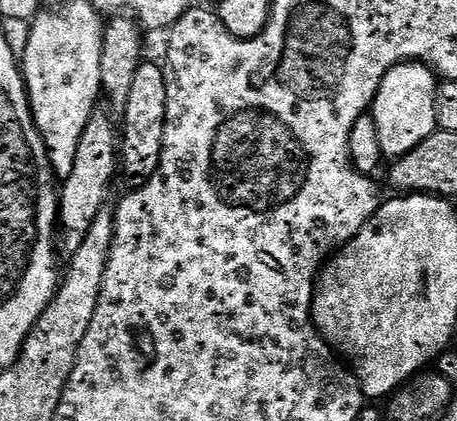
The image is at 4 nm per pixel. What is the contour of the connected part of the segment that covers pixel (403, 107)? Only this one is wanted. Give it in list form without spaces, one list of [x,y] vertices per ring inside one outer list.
[[[406,61],[385,74],[372,102],[380,148],[386,159],[408,154],[438,129],[437,93],[439,80],[434,70],[419,61]]]

